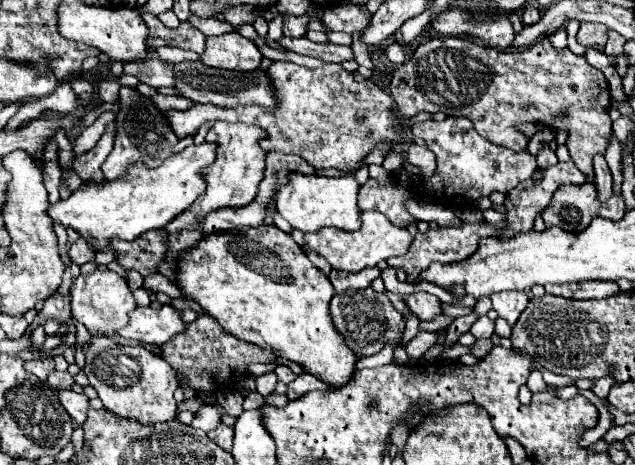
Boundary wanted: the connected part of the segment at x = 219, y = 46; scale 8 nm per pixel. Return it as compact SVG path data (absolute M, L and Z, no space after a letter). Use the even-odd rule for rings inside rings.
M224 33L206 39L206 51L200 61L210 67L230 69L230 71L254 71L260 67L260 49L240 33Z

